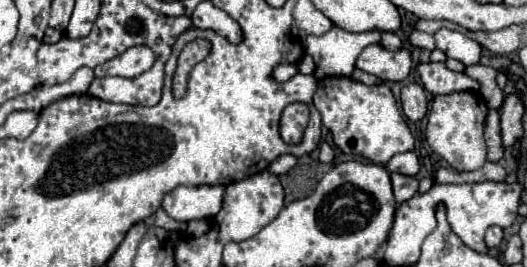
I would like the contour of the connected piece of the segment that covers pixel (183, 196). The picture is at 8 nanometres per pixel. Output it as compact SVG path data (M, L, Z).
M175 187L163 199L163 209L175 221L193 221L193 219L209 219L215 217L221 209L225 187Z

